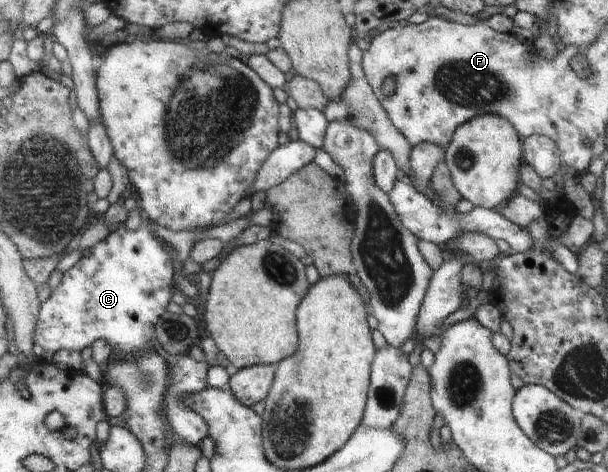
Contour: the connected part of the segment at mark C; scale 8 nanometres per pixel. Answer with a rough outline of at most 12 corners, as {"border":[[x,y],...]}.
{"border":[[144,217],[111,230],[40,306],[37,359],[96,340],[129,358],[171,300]]}

